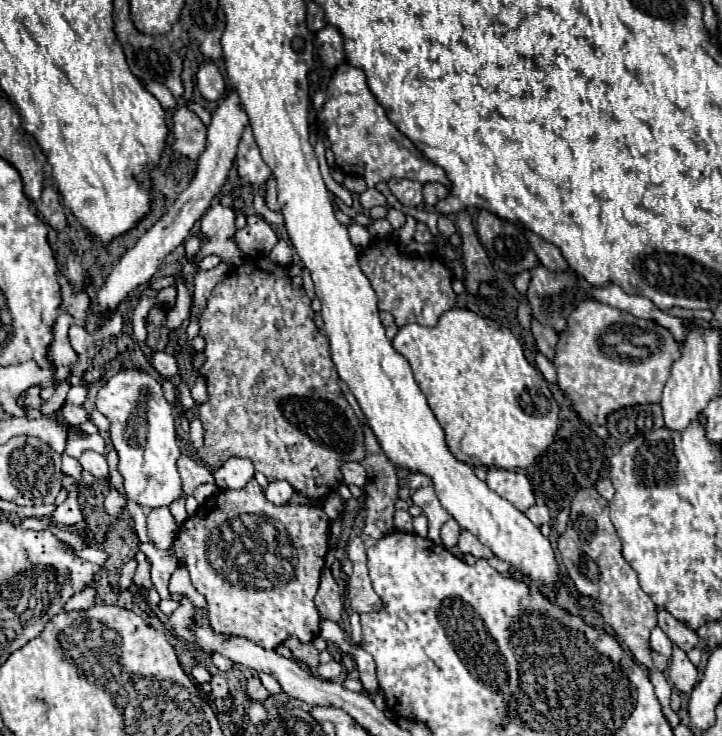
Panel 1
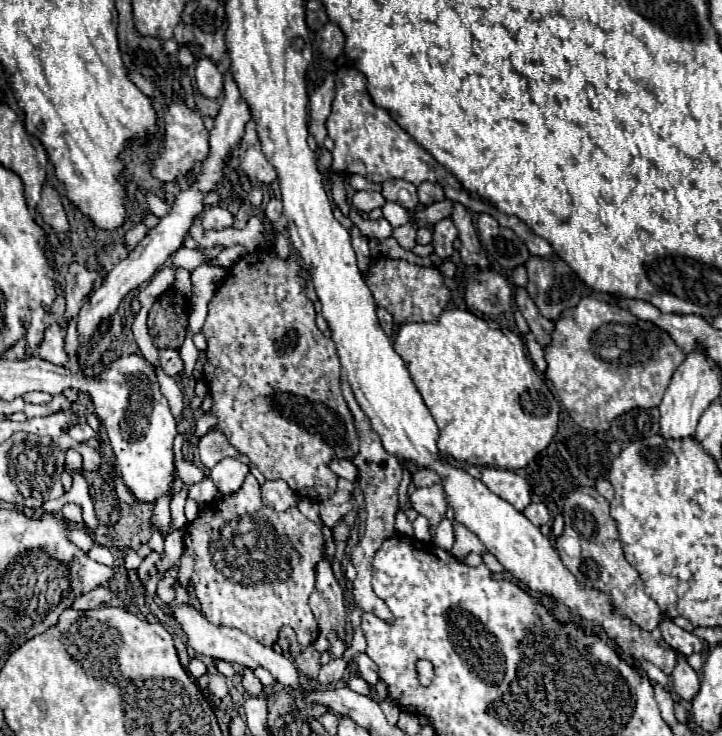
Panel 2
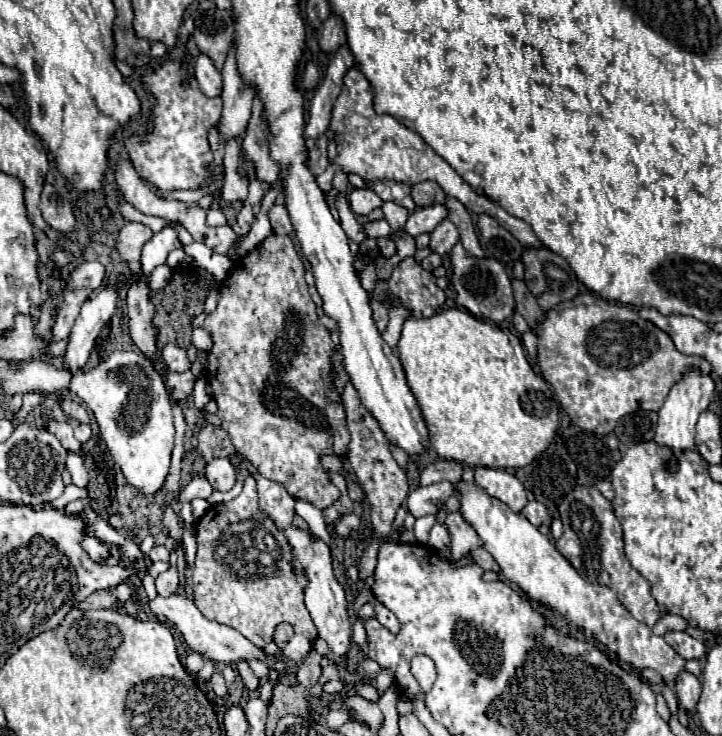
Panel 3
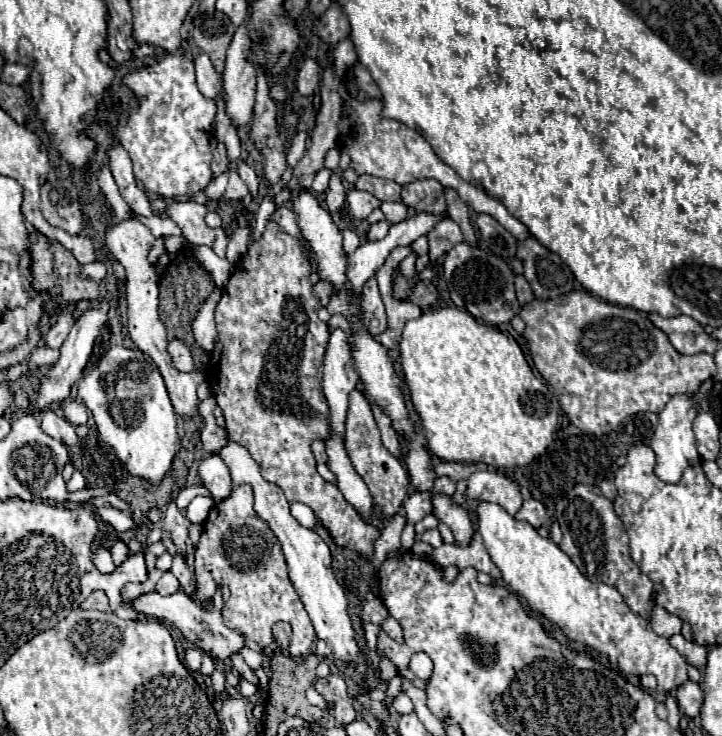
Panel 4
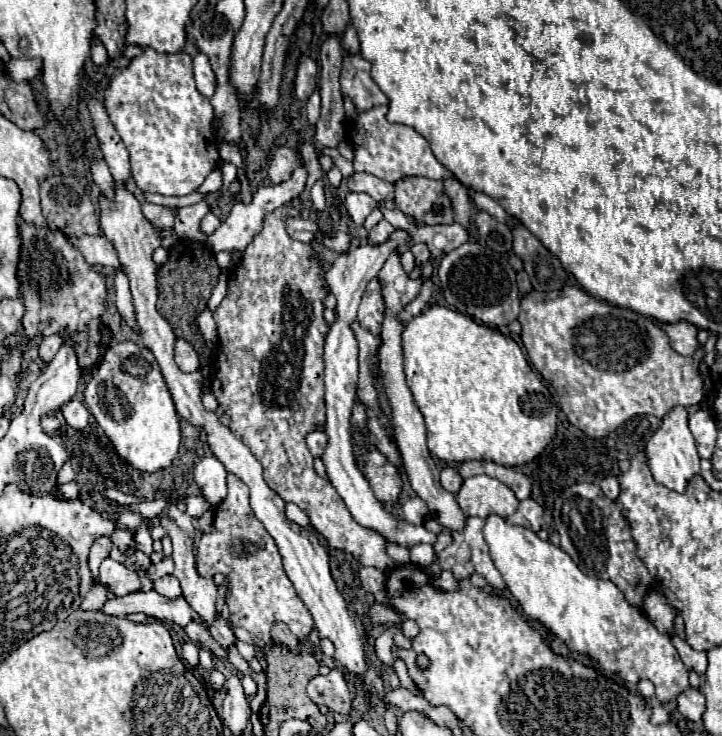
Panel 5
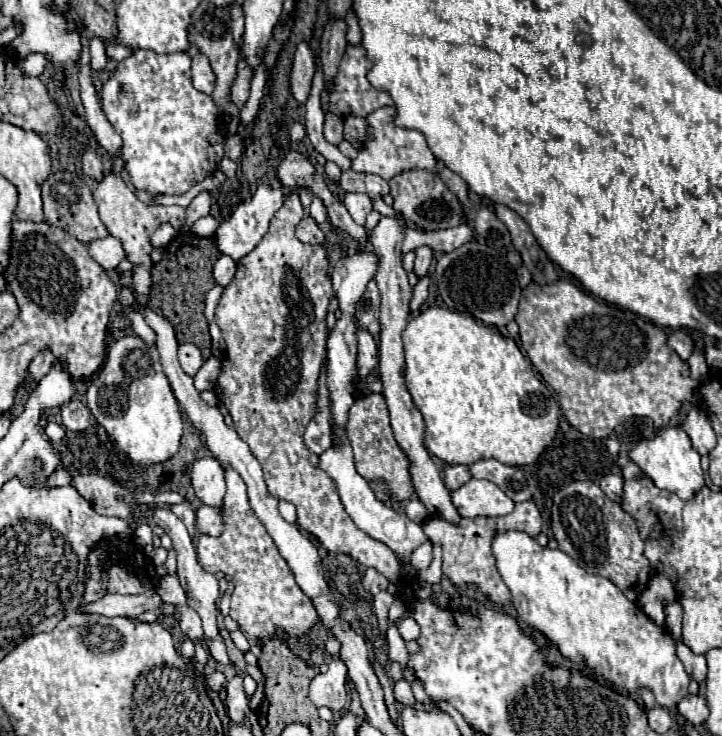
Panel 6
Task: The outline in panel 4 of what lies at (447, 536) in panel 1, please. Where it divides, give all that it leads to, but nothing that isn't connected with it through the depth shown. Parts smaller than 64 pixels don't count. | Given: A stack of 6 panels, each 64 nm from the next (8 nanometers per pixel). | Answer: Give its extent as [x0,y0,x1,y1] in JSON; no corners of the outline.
[416,528,444,546]

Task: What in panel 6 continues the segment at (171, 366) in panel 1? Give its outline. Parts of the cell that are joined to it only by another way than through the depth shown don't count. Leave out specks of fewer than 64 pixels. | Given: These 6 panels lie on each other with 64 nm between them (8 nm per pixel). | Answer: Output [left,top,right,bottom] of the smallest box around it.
[178,342,204,376]

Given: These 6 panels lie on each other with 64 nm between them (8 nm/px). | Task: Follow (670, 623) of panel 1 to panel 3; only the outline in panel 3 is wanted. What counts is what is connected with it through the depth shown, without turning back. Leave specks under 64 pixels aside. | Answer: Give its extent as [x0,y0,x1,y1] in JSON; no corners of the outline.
[664,632,706,660]

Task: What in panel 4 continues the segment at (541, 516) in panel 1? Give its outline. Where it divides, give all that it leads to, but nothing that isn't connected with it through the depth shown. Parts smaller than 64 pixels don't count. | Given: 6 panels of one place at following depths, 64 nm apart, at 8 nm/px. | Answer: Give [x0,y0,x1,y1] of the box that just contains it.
[516,500,546,528]

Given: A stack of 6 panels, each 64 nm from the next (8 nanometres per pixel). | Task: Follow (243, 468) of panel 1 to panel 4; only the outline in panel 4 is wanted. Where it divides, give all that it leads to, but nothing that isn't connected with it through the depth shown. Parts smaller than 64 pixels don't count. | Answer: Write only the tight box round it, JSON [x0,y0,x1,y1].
[198,454,232,502]

